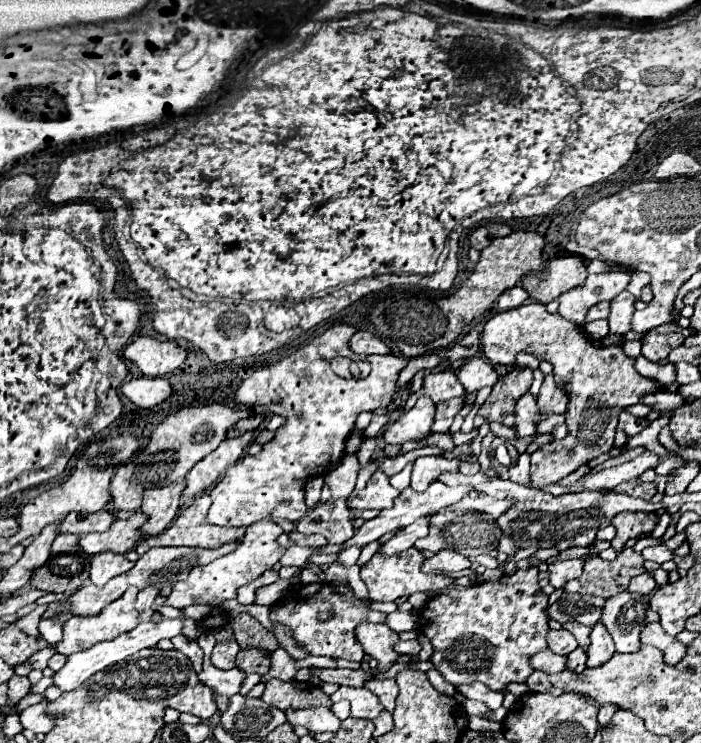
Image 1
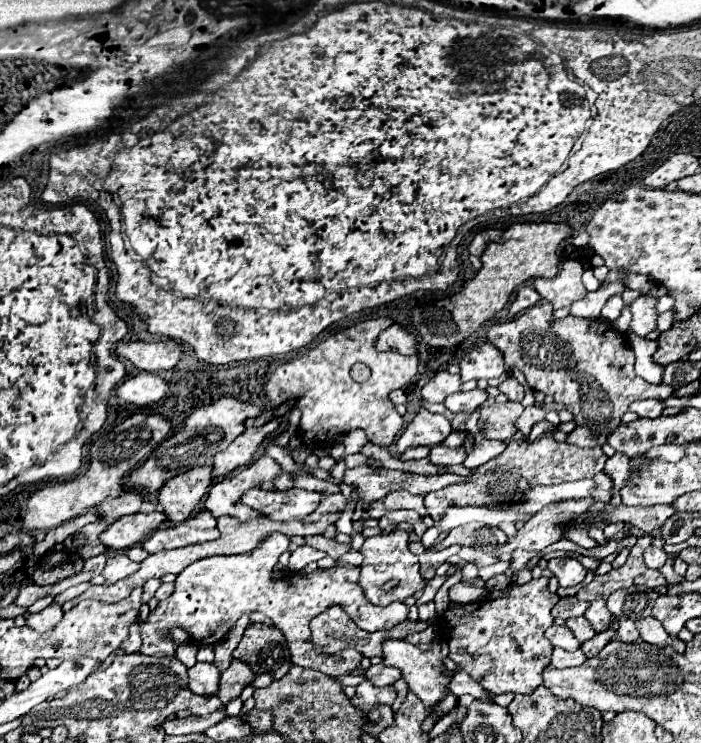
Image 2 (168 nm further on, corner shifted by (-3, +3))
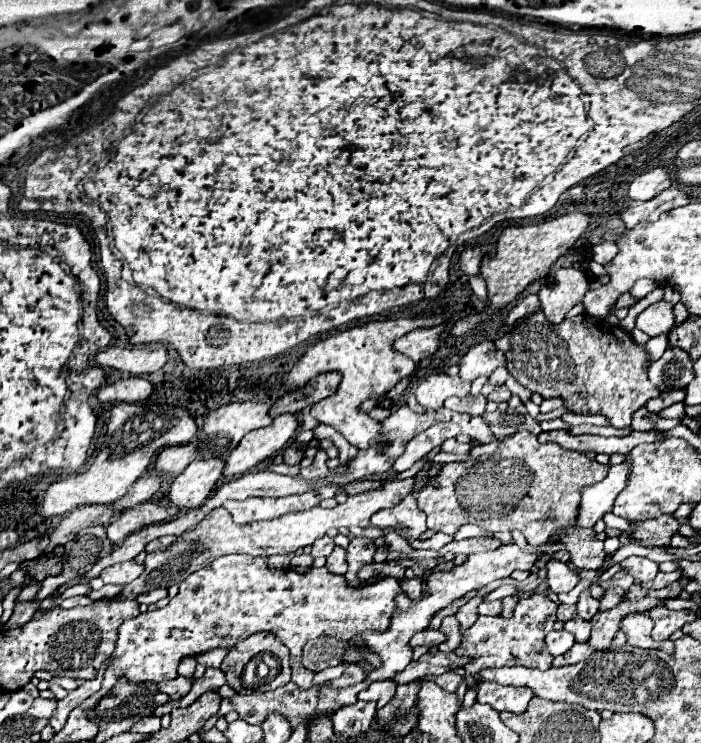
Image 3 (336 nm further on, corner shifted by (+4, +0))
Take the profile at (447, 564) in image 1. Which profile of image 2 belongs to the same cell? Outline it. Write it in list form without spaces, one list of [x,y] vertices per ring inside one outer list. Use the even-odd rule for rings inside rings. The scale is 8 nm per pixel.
[[[451,546],[451,548],[445,548],[445,550],[441,550],[441,552],[425,552],[425,554],[421,554],[419,556],[419,562],[421,562],[421,576],[425,578],[425,580],[431,580],[433,576],[435,576],[435,570],[443,564],[443,562],[447,562],[449,560],[449,556],[453,556],[453,554],[457,554],[459,552],[459,548],[461,546]]]

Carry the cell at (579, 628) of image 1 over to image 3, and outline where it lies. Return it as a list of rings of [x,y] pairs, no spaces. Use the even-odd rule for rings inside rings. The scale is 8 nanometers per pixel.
[[[574,617],[574,619],[566,621],[564,629],[570,631],[576,637],[576,641],[588,641],[590,639],[590,631],[592,631],[590,629],[590,621],[584,621],[580,617]]]

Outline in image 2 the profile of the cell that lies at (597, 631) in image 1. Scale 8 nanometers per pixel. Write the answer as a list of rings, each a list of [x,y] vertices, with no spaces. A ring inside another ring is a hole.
[[[593,600],[589,610],[585,612],[585,618],[591,622],[595,632],[603,632],[603,628],[607,628],[607,624],[611,624],[613,620],[611,612],[605,606],[605,600]]]

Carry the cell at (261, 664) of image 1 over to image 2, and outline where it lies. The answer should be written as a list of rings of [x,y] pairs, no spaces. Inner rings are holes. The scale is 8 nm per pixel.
[[[233,660],[229,664],[229,668],[223,672],[221,682],[219,682],[219,700],[221,702],[229,702],[233,698],[237,698],[241,694],[241,690],[251,684],[257,676],[251,672],[251,668],[247,668],[247,664],[243,664],[243,660]]]

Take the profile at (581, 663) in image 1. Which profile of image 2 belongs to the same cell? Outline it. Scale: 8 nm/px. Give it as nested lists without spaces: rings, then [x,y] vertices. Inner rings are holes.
[[[613,620],[613,624],[611,624],[611,628],[609,630],[605,630],[605,632],[601,632],[601,634],[597,634],[595,638],[591,638],[589,642],[585,642],[585,644],[581,644],[581,650],[583,650],[583,654],[587,656],[587,658],[593,658],[593,656],[597,656],[601,650],[603,650],[603,646],[615,636],[615,628],[617,628],[617,622]]]

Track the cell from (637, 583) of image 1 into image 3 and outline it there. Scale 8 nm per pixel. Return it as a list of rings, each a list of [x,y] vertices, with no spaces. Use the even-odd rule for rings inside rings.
[[[682,569],[674,571],[674,573],[662,573],[662,571],[660,571],[660,573],[656,575],[656,579],[650,581],[650,587],[652,587],[652,589],[662,589],[662,587],[666,587],[666,585],[678,581],[680,577],[682,577]]]

